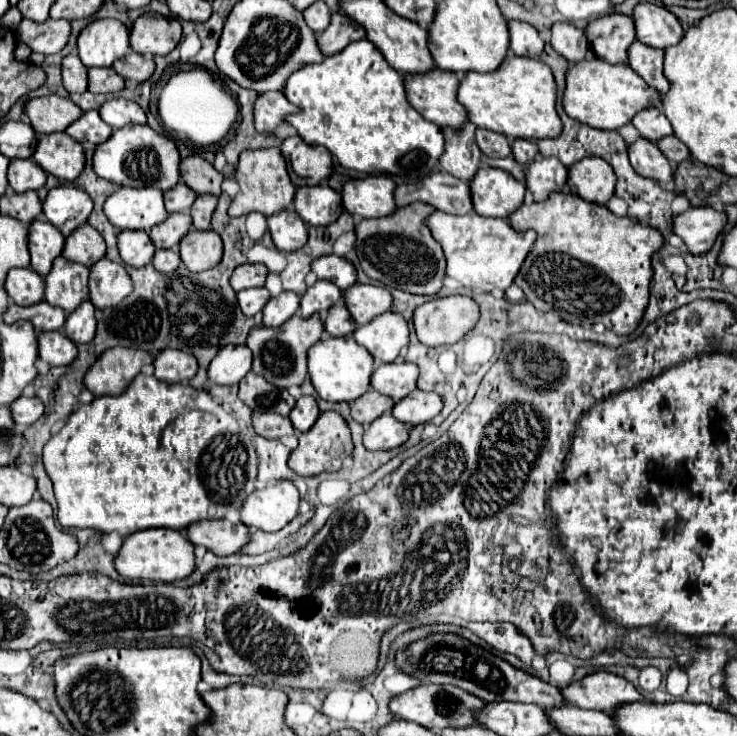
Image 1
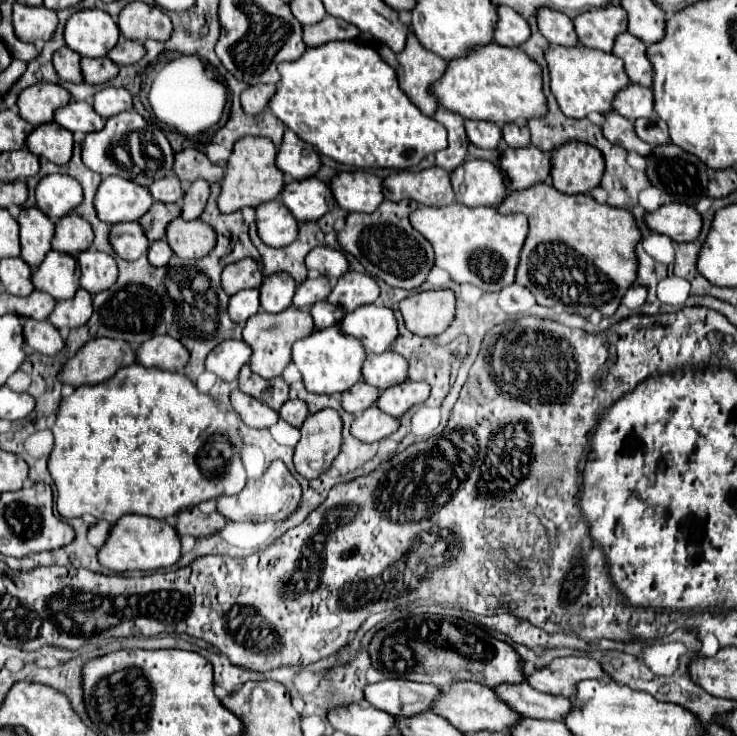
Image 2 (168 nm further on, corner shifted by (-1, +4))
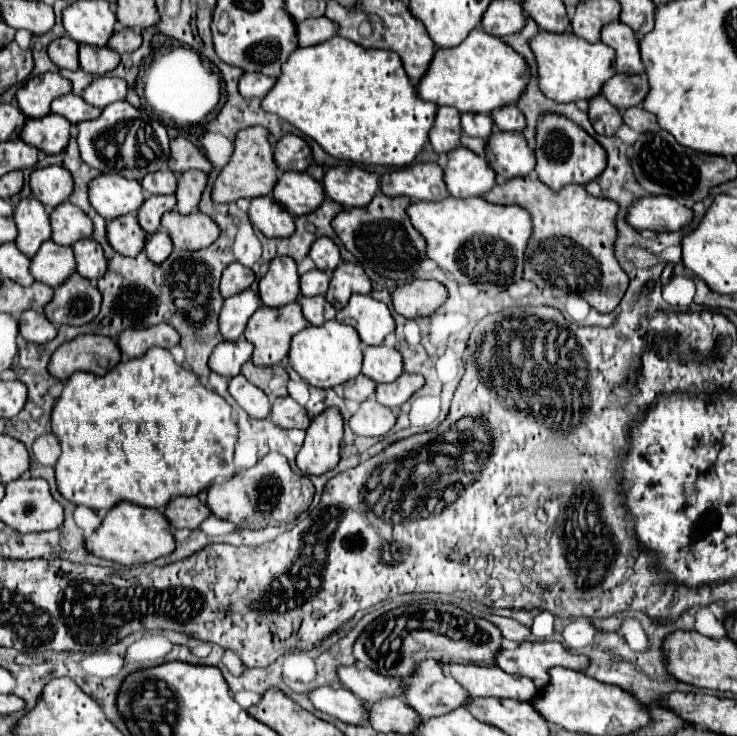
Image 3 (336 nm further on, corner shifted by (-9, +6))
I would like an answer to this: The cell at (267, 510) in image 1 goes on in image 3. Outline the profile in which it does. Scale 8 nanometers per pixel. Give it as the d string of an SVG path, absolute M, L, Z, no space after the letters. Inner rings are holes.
M268 453L254 467L240 471L236 477L232 477L232 481L212 485L212 489L208 489L208 507L216 517L226 519L238 527L258 529L266 525L292 523L294 519L298 519L300 513L304 513L312 505L312 497L312 481L306 475L296 475L284 455ZM270 483L280 485L280 493L274 493L276 487L270 487Z

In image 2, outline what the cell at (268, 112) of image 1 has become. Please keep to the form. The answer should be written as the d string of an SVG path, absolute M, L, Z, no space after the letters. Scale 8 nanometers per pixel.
M260 83L260 85L250 85L246 91L242 91L240 95L240 101L242 101L242 109L244 113L248 115L258 115L260 111L266 109L268 101L270 101L270 95L276 93L276 85L266 85L266 83Z

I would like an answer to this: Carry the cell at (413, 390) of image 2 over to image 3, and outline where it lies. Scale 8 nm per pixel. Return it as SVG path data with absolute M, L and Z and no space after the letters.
M404 373L390 385L378 385L376 387L376 399L378 399L378 403L394 409L394 407L404 405L422 385L424 385L422 375Z

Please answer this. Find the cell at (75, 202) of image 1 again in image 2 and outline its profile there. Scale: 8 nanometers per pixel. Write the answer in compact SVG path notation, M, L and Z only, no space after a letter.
M46 175L36 185L36 205L54 223L82 201L82 187L68 175Z

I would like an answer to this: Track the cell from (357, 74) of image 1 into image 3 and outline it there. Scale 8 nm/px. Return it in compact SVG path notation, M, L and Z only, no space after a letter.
M332 37L324 43L296 49L296 53L288 57L274 89L262 99L262 109L298 127L336 159L362 165L406 167L430 141L428 135L434 127L438 107L430 101L424 101L416 93L416 87L410 83L396 53L384 49L364 49L344 37Z

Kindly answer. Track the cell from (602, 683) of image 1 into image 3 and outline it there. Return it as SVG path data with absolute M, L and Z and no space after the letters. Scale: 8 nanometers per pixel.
M542 641L542 643L522 643L516 649L502 649L496 655L496 665L512 675L526 675L536 685L548 685L548 671L556 665L582 671L588 669L588 657L570 653L562 643Z

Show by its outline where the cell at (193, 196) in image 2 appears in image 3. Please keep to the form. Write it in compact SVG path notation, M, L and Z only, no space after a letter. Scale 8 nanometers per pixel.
M188 171L188 173L180 175L178 191L176 191L176 199L178 199L176 211L178 213L188 215L198 209L200 197L206 189L206 181L208 181L208 177L202 171Z

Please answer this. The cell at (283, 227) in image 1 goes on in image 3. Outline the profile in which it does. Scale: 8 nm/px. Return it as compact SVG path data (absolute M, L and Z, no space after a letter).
M270 195L256 197L250 203L250 221L256 229L260 229L266 237L290 237L296 231L294 215L288 213L278 201Z

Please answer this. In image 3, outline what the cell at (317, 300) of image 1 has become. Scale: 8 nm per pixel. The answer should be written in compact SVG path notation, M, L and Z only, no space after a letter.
M312 269L308 273L304 273L300 277L300 291L304 297L316 297L316 295L326 295L328 291L328 283L330 283L330 275L320 271L320 269Z

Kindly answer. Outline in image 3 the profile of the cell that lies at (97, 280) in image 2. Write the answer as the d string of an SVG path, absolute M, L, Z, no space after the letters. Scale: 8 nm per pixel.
M82 239L82 241L74 243L72 249L74 249L74 257L76 257L76 271L82 277L96 281L108 271L104 251L100 249L100 245L94 239Z

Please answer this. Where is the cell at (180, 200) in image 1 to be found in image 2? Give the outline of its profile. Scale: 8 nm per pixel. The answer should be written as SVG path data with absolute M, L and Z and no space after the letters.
M176 175L156 179L156 183L152 183L148 187L148 191L152 193L152 199L160 201L160 203L180 203L184 197L182 183L180 183L180 179L176 179Z

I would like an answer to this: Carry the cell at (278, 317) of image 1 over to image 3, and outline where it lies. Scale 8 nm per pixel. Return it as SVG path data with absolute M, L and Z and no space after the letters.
M276 257L268 273L260 279L260 299L266 307L284 307L294 303L300 295L300 275L296 263L290 257Z

